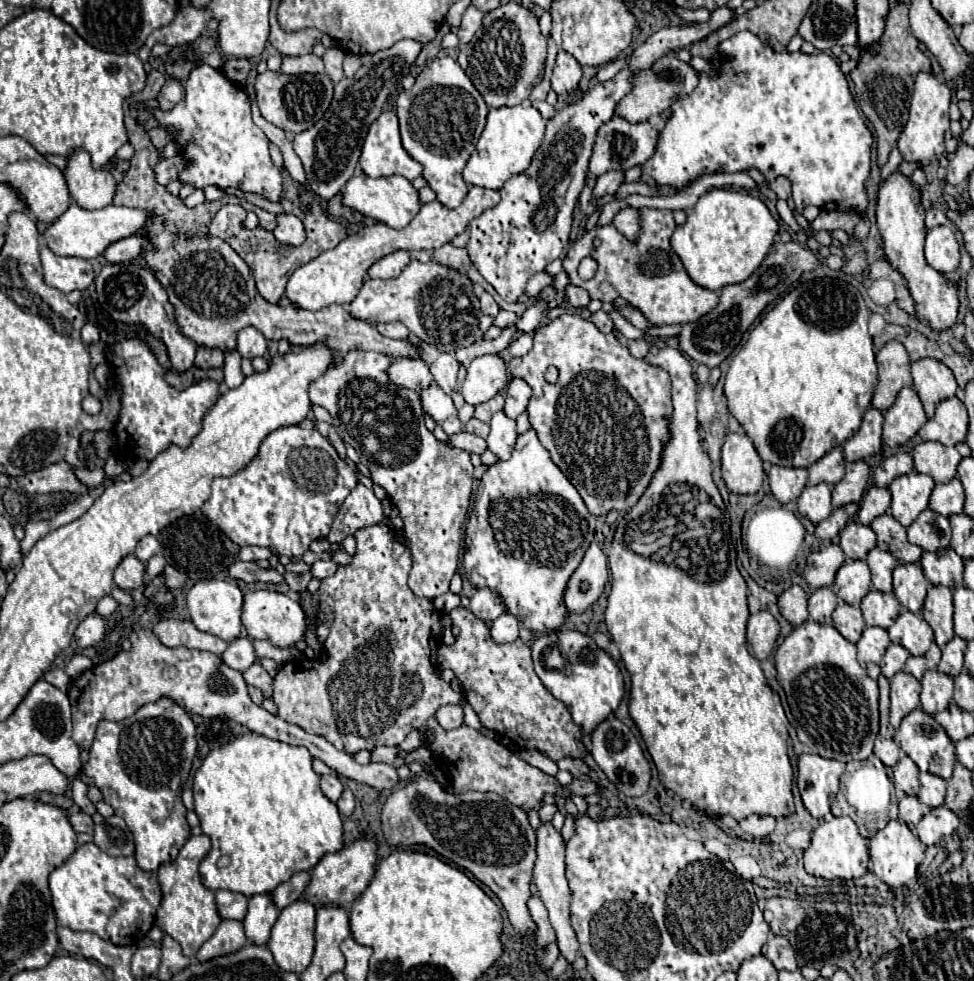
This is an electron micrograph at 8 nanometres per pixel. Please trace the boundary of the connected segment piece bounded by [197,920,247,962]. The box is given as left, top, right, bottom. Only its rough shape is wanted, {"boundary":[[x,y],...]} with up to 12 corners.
{"boundary":[[223,920],[199,948],[197,962],[233,954],[247,944],[243,922]]}

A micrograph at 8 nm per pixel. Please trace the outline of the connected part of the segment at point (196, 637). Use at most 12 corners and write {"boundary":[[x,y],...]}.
{"boundary":[[161,618],[153,634],[163,646],[197,648],[217,656],[225,642],[199,632],[189,620]]}

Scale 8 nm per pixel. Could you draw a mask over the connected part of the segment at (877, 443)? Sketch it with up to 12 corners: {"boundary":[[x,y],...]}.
{"boundary":[[869,408],[843,444],[847,462],[881,450],[883,414]]}

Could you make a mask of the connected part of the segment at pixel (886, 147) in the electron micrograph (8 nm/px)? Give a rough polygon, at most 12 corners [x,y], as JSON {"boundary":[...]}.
{"boundary":[[889,10],[881,40],[851,72],[877,130],[879,166],[907,122],[913,80],[931,70],[909,32]]}

